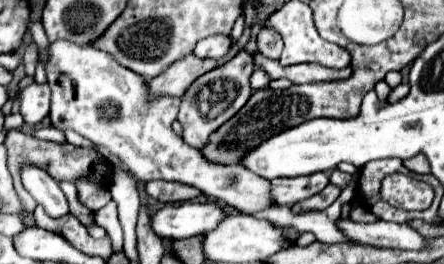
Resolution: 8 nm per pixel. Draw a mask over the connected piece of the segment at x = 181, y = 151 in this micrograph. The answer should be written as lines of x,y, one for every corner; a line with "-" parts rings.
51,42
45,74
51,88
49,118
53,126
59,130
71,128
95,146
107,148
105,152
123,162
139,180
183,182
243,212
257,212
271,206
269,180
251,174
243,166
211,162
197,148
187,146
171,130
181,100
167,96
151,100
147,96
147,80
119,66
101,50
75,42

